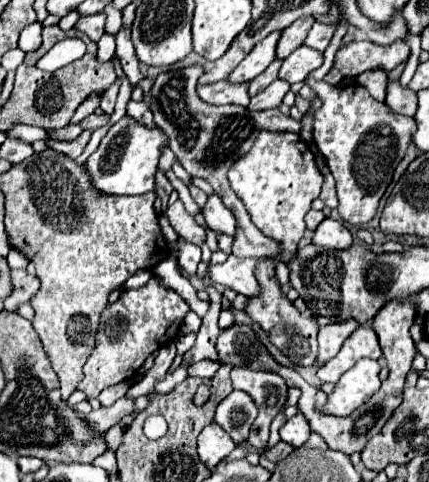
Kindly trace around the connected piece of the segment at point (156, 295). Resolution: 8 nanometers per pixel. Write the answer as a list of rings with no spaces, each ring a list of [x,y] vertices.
[[[152,277],[142,289],[124,289],[116,303],[110,303],[100,315],[100,329],[96,331],[96,347],[84,365],[84,379],[78,389],[88,397],[98,397],[106,387],[130,379],[160,345],[178,337],[178,329],[190,311],[188,303],[174,291],[162,289]]]

